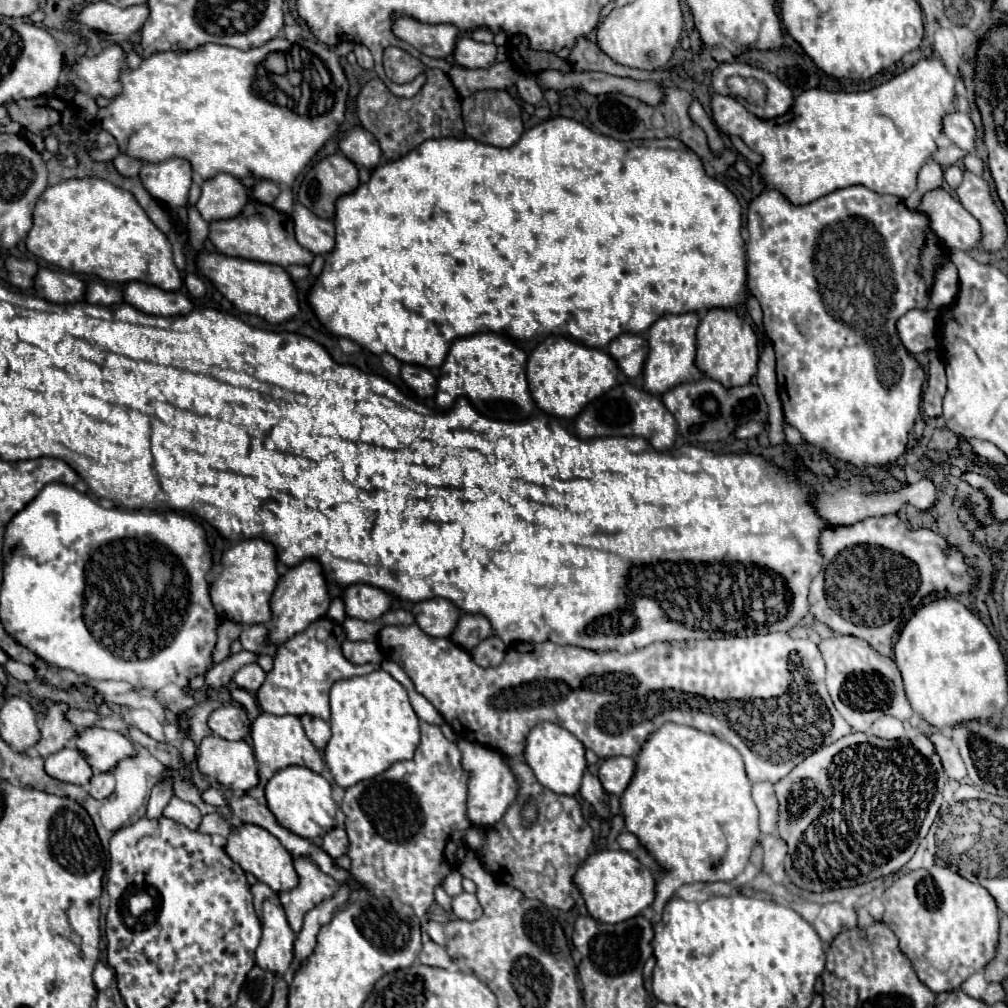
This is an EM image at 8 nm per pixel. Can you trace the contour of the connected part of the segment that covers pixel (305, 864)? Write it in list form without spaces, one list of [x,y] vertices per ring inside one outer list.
[[[306,855],[294,857],[294,869],[300,879],[298,885],[278,895],[292,931],[298,933],[302,929],[304,915],[320,901],[332,897],[332,893],[338,889],[338,881],[326,875],[324,871],[320,871],[320,867]]]

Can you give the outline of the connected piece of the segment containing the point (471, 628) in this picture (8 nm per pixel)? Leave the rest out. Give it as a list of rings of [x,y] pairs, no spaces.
[[[462,613],[454,631],[452,631],[452,635],[450,635],[450,639],[454,643],[458,643],[458,647],[470,651],[482,639],[486,639],[490,635],[494,635],[494,633],[492,633],[492,627],[490,627],[490,623],[484,615],[466,615],[466,613]]]

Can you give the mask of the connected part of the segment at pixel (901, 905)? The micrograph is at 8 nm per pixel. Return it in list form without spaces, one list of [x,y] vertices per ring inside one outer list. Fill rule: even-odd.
[[[934,865],[902,875],[882,893],[882,903],[882,921],[898,937],[900,951],[910,959],[918,979],[934,993],[954,991],[996,955],[996,901],[982,885],[970,883],[950,867]]]

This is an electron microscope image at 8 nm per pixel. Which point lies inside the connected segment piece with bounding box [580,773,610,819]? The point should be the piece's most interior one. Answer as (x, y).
(592, 790)

